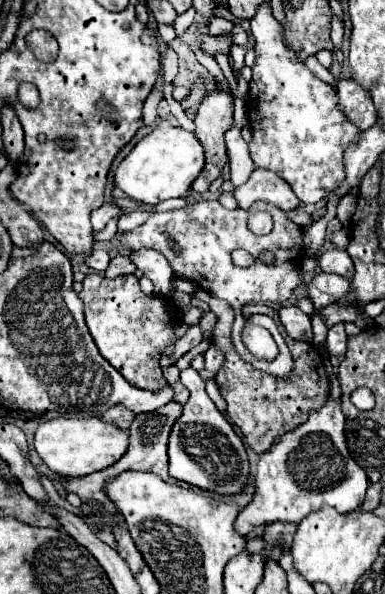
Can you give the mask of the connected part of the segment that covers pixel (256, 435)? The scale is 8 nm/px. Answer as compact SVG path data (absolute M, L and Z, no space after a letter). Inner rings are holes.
M204 289L196 290L192 296L206 301L210 305L210 309L218 315L218 323L214 327L214 345L222 347L222 351L226 351L226 363L222 365L222 371L218 371L214 379L220 387L222 397L228 403L226 413L230 417L230 423L236 425L244 433L246 443L256 453L264 453L264 451L270 449L270 445L280 435L284 435L284 433L292 431L294 427L306 423L310 411L316 411L326 403L326 399L330 395L330 383L328 383L328 377L326 377L322 355L318 353L318 349L314 345L290 339L286 335L284 327L280 325L278 311L274 311L266 305L258 305L258 311L266 311L266 315L272 317L278 323L278 329L284 335L284 341L286 341L292 357L294 357L294 367L292 367L288 377L274 377L270 373L258 371L250 363L242 361L242 357L236 353L236 349L232 345L230 331L232 331L232 323L234 323L234 309L226 301L206 293Z

